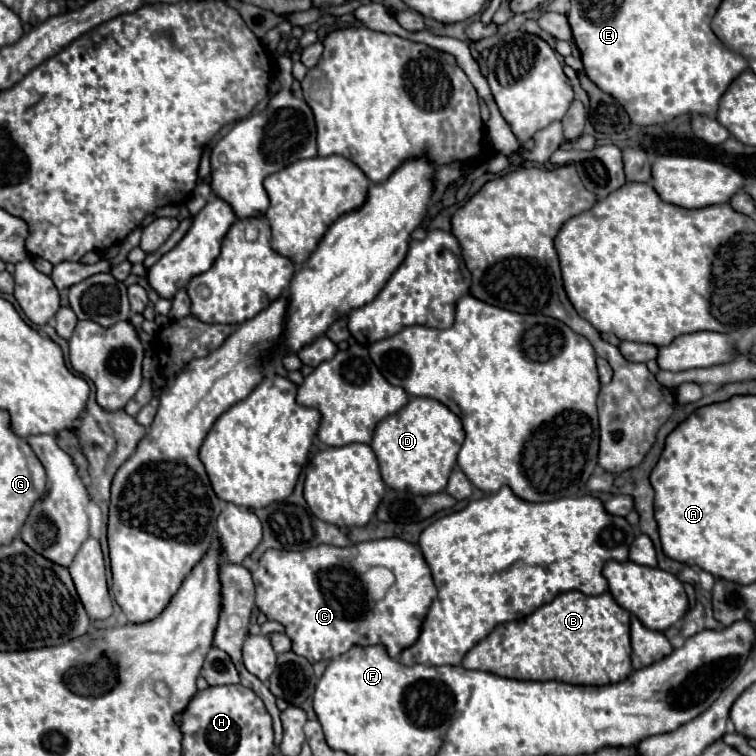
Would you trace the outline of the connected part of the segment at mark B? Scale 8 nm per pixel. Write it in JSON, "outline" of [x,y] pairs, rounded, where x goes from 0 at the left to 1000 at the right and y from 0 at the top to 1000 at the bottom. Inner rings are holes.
{"outline":[[[750,782],[687,821],[657,827],[615,869],[615,885],[647,888],[673,898],[745,901],[758,906],[806,906],[829,898],[835,882],[835,813],[813,798],[808,784],[790,790]]]}

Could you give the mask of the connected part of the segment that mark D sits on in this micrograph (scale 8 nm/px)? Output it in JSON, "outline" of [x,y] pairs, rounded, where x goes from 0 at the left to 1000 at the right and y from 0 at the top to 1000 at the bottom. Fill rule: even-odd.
{"outline":[[[544,525],[533,541],[499,562],[491,591],[499,602],[509,642],[541,652],[570,655],[589,649],[612,581],[615,570],[610,554],[594,544],[594,538],[575,528]]]}

